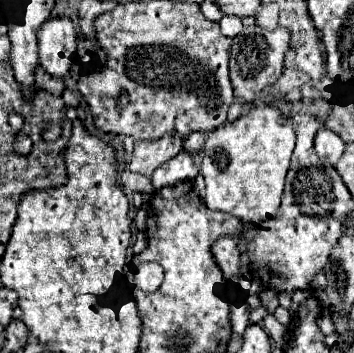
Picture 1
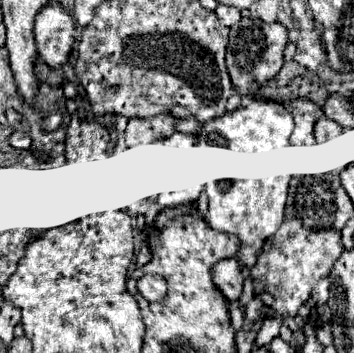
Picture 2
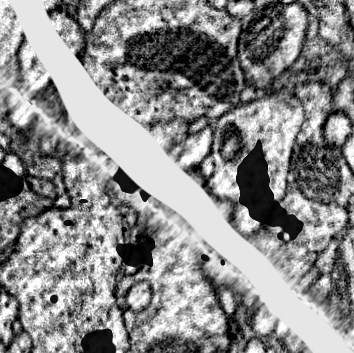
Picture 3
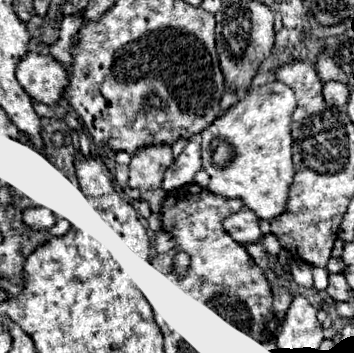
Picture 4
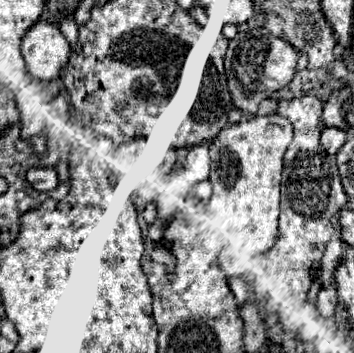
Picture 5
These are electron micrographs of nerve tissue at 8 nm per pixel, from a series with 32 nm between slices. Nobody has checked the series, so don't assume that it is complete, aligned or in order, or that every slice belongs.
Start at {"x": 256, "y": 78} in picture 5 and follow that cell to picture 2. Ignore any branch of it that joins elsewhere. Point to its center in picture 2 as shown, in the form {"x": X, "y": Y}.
{"x": 256, "y": 48}

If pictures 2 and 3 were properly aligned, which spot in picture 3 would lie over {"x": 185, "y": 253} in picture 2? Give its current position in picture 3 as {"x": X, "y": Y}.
{"x": 178, "y": 248}

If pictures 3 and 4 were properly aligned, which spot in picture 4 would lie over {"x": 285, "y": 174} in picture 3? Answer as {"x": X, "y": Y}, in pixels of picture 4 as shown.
{"x": 290, "y": 155}

